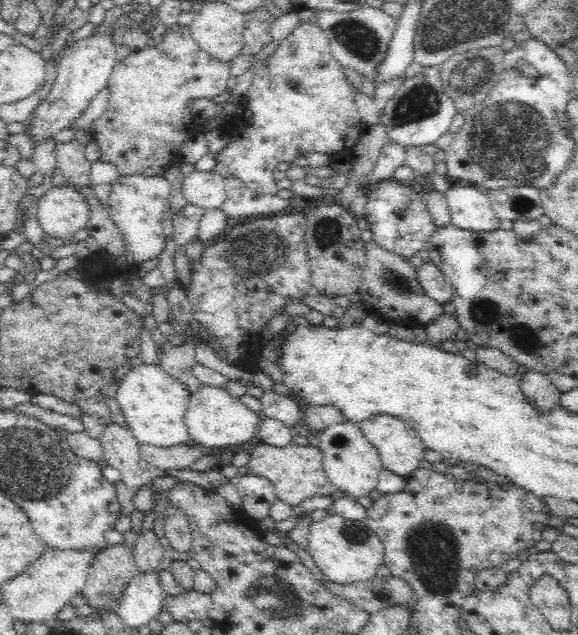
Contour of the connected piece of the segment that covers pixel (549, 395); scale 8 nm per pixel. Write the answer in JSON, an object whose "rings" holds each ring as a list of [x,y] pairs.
{"rings":[[[529,370],[519,381],[520,389],[524,392],[527,400],[539,412],[549,412],[551,408],[555,408],[555,404],[560,404],[561,392],[544,372]]]}

